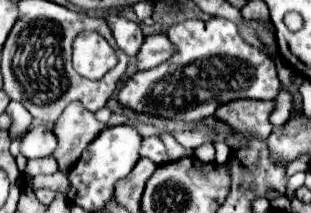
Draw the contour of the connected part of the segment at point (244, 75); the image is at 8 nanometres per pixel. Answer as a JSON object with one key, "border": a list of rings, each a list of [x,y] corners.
{"border":[[[210,18],[208,22],[202,20],[186,20],[180,24],[174,24],[168,28],[168,38],[176,46],[176,54],[150,70],[136,72],[124,88],[120,90],[118,98],[124,106],[130,106],[138,112],[150,112],[166,118],[176,118],[176,120],[186,120],[186,122],[198,122],[206,116],[212,116],[218,104],[236,100],[236,98],[256,98],[256,100],[274,100],[276,94],[280,92],[280,80],[276,76],[276,66],[274,62],[258,52],[256,48],[248,46],[236,32],[236,26],[230,20],[224,18]]]}

